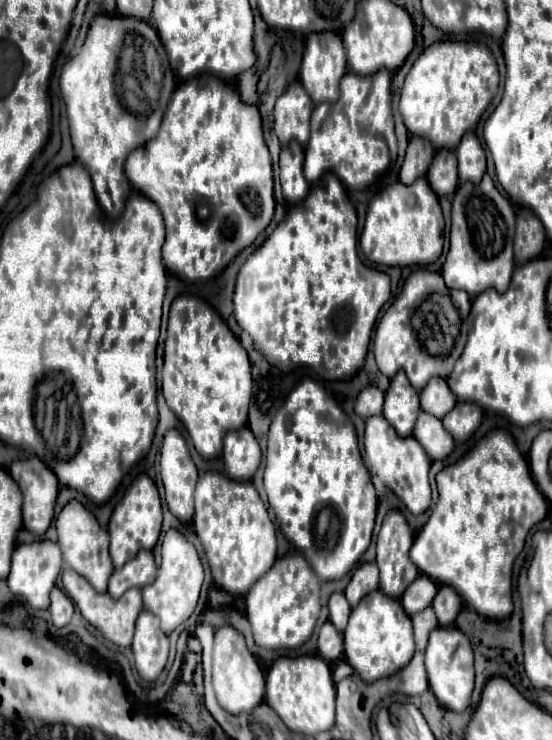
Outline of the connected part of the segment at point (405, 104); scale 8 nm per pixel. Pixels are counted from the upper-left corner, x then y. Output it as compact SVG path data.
M439 41L413 63L401 89L399 111L411 135L425 137L435 149L451 149L477 125L499 89L495 57L485 45L471 41Z

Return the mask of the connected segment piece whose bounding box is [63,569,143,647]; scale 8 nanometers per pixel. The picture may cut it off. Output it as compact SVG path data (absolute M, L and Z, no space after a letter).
M71 569L63 571L63 587L67 591L67 595L75 601L75 605L79 607L81 615L111 643L119 645L119 647L129 647L131 639L133 639L133 629L135 629L135 619L139 615L139 611L143 609L141 603L141 589L133 587L129 589L121 599L111 599L109 593L97 593L81 575L77 575Z

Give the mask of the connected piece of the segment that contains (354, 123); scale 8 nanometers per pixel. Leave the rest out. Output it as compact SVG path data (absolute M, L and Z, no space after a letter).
M377 71L375 75L367 75L367 77L345 73L345 77L341 79L341 85L339 85L339 93L341 93L341 97L339 97L337 103L321 103L321 105L315 107L315 111L313 111L313 115L311 115L311 139L309 139L307 147L305 147L305 165L303 165L305 179L307 179L309 183L315 183L315 181L323 175L323 171L333 171L345 187L349 187L349 189L367 189L379 175L388 169L393 162L391 157L396 157L398 153L393 113L391 113L391 73L389 73L389 71Z

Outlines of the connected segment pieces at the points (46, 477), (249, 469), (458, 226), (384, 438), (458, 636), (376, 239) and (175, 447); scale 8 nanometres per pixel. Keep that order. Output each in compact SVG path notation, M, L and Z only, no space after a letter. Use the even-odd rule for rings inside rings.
M37 459L15 461L9 467L11 477L23 493L23 525L37 537L43 537L53 521L55 499L59 491L57 477Z
M241 427L239 431L229 431L225 435L223 447L223 463L225 473L233 481L251 481L259 463L261 463L261 447L249 427Z
M485 173L479 185L461 183L453 197L451 209L451 247L443 263L443 279L447 287L463 289L471 297L487 289L507 291L513 273L513 235L515 213L511 203L497 191L491 177Z
M383 415L365 421L365 453L362 458L363 461L367 461L366 467L379 498L386 495L389 487L413 515L421 515L429 509L431 487L427 475L429 475L431 459L427 459L427 453L423 451L423 447L419 447L419 443L415 443L415 439L411 437L403 439L395 435L395 429L387 423L387 419L383 419ZM376 475L383 482L378 481Z
M437 627L429 637L429 645L425 651L425 667L429 675L429 687L439 699L441 707L451 711L465 711L471 703L475 681L473 649L465 633L461 633L457 627Z
M425 177L417 179L413 185L393 183L369 203L359 245L363 255L377 265L429 265L435 263L443 251L443 225L445 223L437 195L431 191Z
M177 429L167 431L161 447L161 479L169 511L181 521L193 519L193 491L197 483L197 467L189 455L187 443Z

